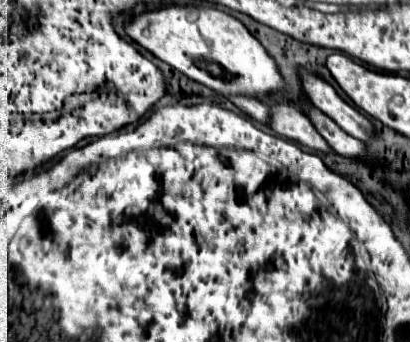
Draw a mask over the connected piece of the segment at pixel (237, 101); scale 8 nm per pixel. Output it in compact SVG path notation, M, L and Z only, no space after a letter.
M237 95L237 97L229 97L229 101L231 101L235 107L239 107L245 115L249 115L251 119L255 119L255 121L267 125L269 109L267 109L267 105L263 105L259 99L245 97L245 95Z

